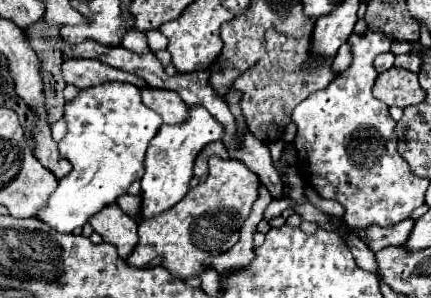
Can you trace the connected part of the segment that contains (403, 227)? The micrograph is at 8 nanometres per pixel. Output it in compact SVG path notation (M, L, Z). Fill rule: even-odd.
M404 219L394 227L368 227L364 231L356 231L356 229L350 229L350 231L356 233L356 237L362 239L368 245L368 249L376 253L390 245L402 245L404 239L408 239L410 235L412 225L414 225L412 219Z

